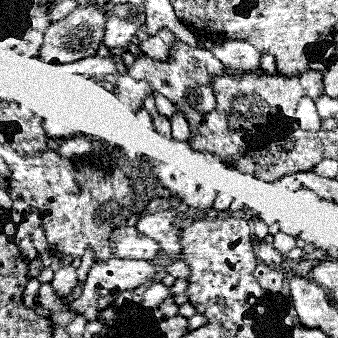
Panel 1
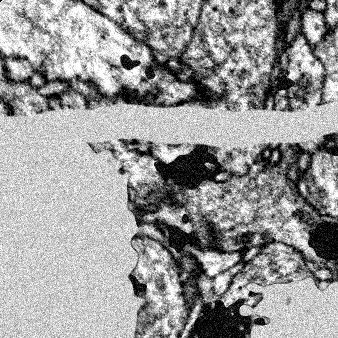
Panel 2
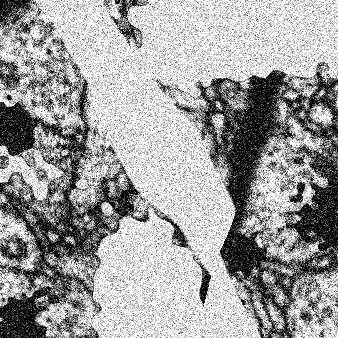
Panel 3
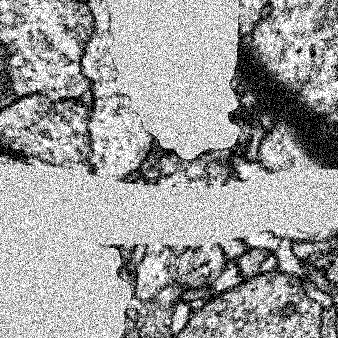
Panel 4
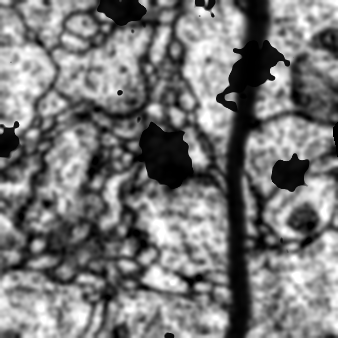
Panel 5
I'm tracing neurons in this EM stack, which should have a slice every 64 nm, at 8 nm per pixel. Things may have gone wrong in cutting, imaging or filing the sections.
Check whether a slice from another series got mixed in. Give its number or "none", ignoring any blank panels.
1

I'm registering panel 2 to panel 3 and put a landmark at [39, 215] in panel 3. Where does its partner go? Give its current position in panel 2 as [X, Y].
[265, 79]

